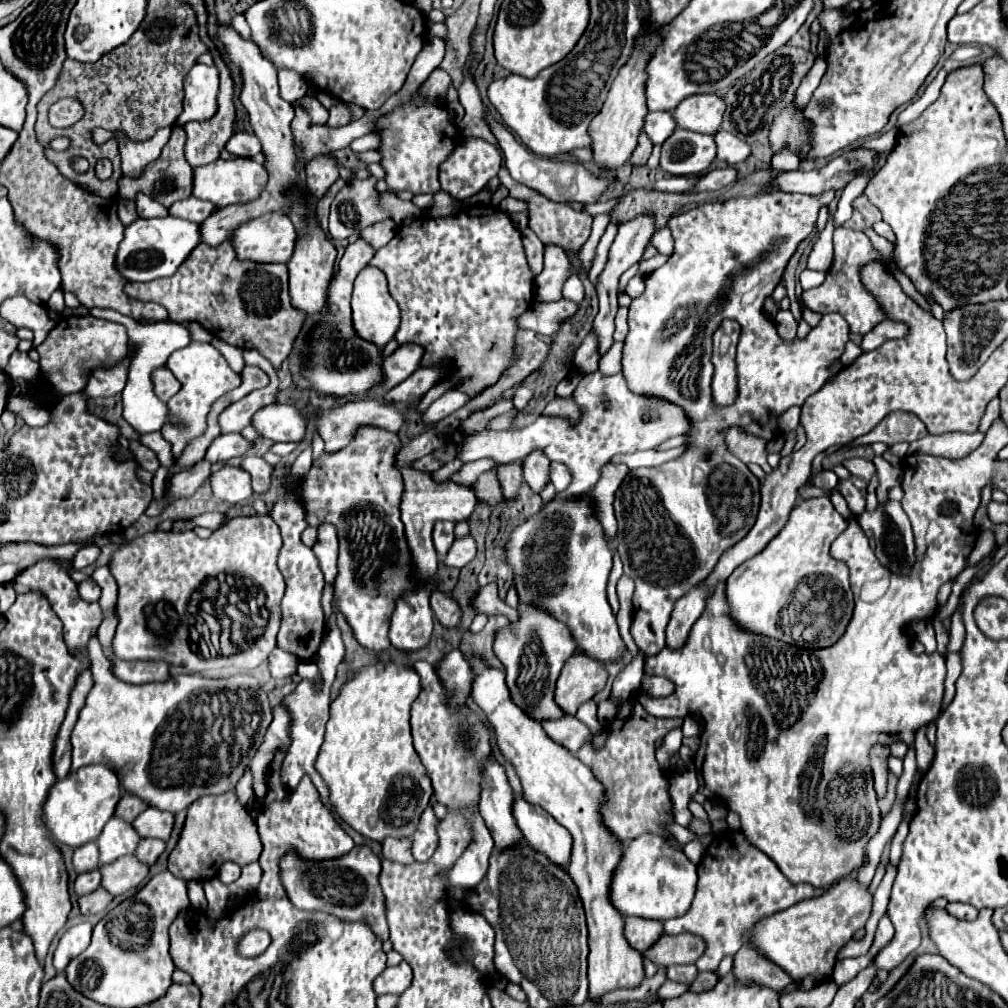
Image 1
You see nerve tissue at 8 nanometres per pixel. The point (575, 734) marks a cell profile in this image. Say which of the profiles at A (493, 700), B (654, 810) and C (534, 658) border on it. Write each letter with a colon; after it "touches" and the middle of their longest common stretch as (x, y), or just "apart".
A: touches (554, 740)
B: touches (582, 744)
C: touches (552, 718)

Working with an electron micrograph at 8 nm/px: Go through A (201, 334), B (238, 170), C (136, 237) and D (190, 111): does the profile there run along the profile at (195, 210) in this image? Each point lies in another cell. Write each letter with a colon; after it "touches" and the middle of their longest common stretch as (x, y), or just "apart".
A: apart
B: touches (204, 200)
C: touches (183, 219)
D: apart

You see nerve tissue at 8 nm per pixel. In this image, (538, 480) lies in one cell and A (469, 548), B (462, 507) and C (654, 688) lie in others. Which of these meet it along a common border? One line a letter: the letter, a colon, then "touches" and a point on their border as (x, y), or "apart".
A: apart
B: apart
C: apart

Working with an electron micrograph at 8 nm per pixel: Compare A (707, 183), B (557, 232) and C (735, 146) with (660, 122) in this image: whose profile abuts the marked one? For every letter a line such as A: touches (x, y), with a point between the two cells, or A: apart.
A: apart
B: apart
C: apart

